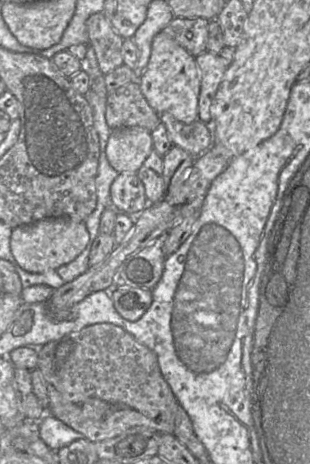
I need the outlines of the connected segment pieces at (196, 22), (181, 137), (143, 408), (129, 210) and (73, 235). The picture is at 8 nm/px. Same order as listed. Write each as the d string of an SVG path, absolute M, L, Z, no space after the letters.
M175 17L162 31L197 57L207 51L208 25L204 18Z
M168 113L159 114L159 118L165 125L172 143L187 151L194 158L208 151L213 145L213 130L199 119L185 124Z
M109 323L95 324L38 349L36 369L46 383L48 412L83 434L85 439L98 443L134 428L173 434L176 410L181 405L161 373L156 354L121 327Z
M121 173L110 188L111 205L118 212L137 217L149 204L137 173Z
M65 217L45 218L13 229L10 248L17 264L23 270L44 273L72 262L86 248L89 239L84 221L74 221Z

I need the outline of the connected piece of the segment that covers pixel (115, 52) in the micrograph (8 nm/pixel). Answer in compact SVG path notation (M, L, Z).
M104 14L91 15L86 26L89 45L95 51L101 72L106 75L124 65L121 51L124 39L114 30Z

